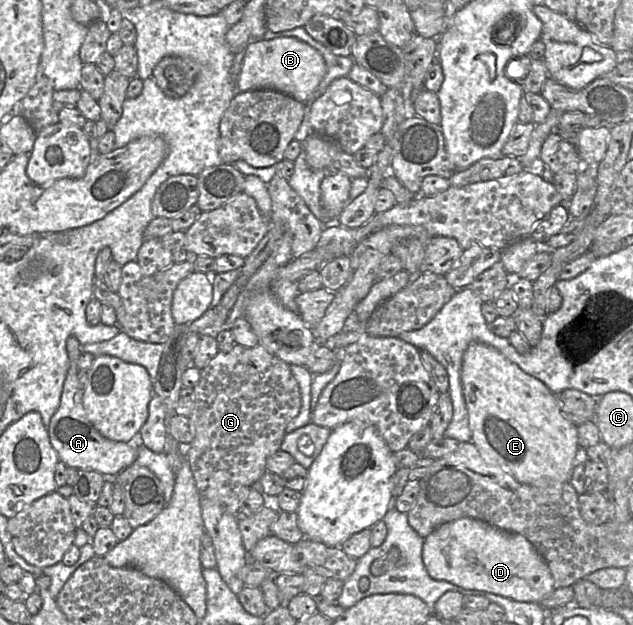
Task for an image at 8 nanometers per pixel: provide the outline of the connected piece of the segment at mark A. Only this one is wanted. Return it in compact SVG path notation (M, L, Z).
M75 336L67 340L69 367L64 381L60 405L47 426L50 442L58 453L59 459L69 468L94 470L106 477L112 477L134 464L141 445L136 440L118 442L104 437L90 422L83 406L83 387L77 378L78 358L81 344Z

